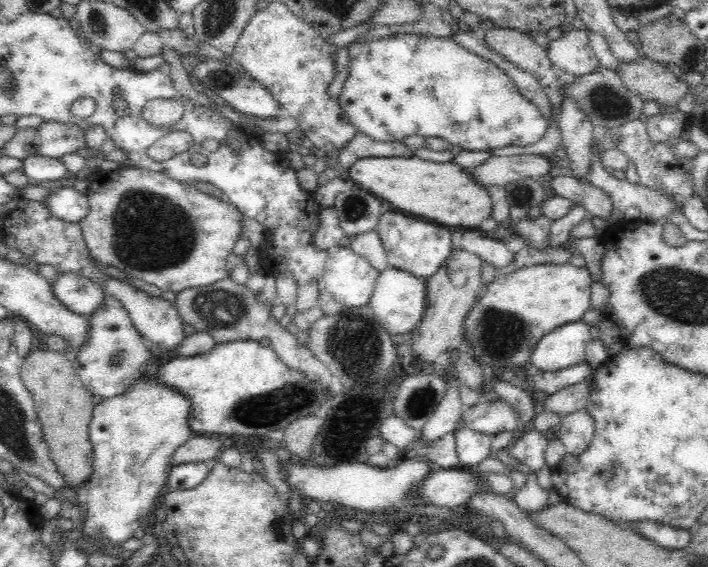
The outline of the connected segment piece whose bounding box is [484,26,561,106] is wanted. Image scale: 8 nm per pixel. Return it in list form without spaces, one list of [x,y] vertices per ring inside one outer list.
[[[496,27],[486,29],[485,42],[505,60],[532,74],[542,85],[552,105],[561,101],[560,83],[552,71],[546,50],[532,41],[530,34],[518,29]]]

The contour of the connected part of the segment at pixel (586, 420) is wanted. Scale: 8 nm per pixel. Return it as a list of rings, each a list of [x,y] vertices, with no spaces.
[[[582,410],[561,419],[560,440],[570,456],[581,456],[594,437],[594,420],[586,410]]]

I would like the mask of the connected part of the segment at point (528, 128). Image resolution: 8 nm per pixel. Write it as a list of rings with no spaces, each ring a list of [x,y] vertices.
[[[396,33],[382,40],[355,41],[349,48],[348,76],[337,97],[343,117],[358,133],[380,142],[401,141],[418,134],[436,136],[470,152],[490,151],[502,146],[536,144],[548,130],[548,119],[495,64],[454,43],[451,38],[422,33]]]

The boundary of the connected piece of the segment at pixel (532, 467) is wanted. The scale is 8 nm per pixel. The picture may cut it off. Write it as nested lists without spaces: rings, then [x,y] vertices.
[[[528,427],[524,429],[524,434],[518,440],[510,444],[508,452],[512,459],[526,465],[530,474],[535,474],[547,466],[545,453],[549,439],[548,434],[540,434]]]

